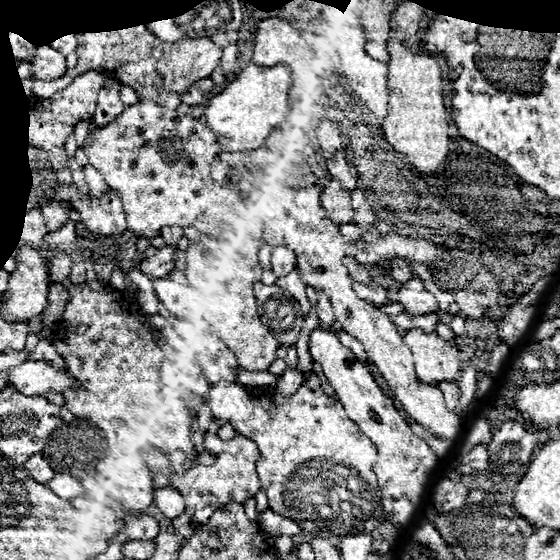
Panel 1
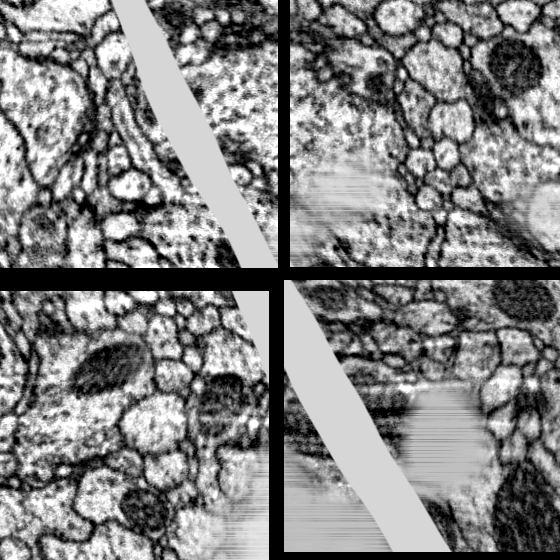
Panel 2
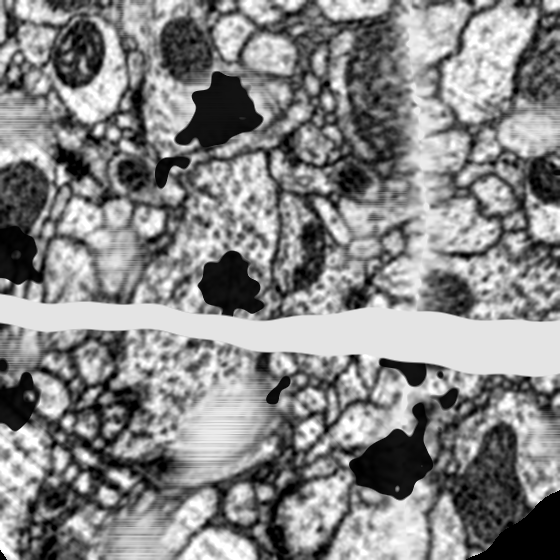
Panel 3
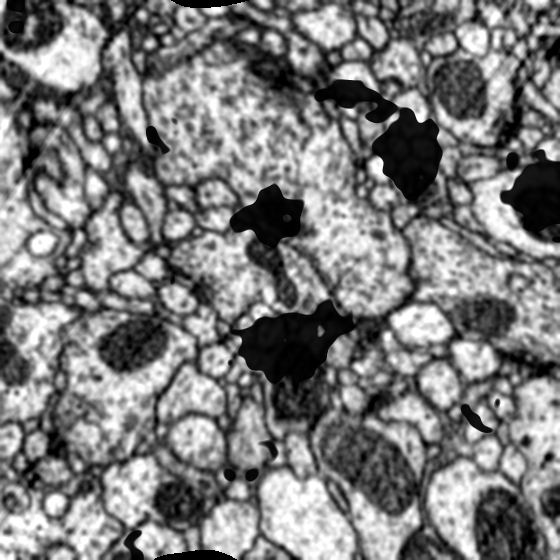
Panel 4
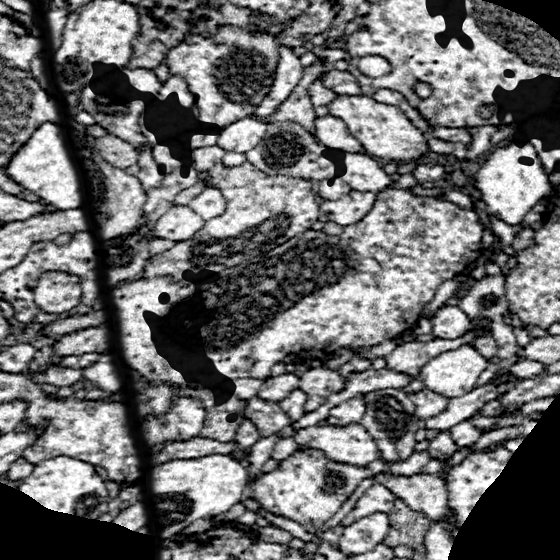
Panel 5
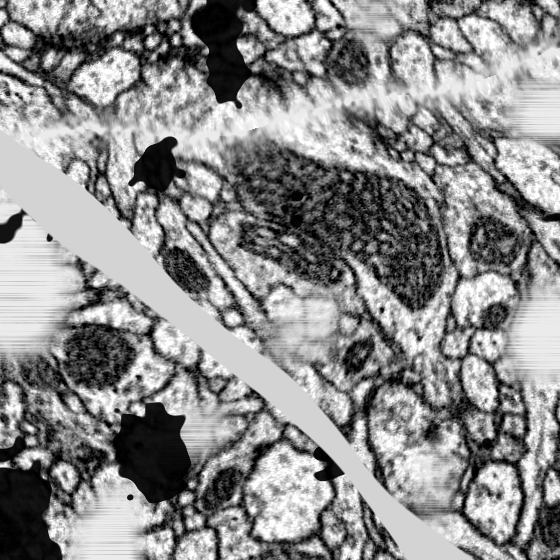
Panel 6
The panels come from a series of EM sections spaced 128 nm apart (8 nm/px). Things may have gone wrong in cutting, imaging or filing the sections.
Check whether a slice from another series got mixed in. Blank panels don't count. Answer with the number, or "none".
1

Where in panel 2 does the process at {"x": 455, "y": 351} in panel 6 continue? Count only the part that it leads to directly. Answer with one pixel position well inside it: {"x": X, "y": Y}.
{"x": 439, "y": 349}

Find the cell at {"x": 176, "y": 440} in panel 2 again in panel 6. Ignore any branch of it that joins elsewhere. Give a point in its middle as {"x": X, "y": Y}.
{"x": 172, "y": 409}

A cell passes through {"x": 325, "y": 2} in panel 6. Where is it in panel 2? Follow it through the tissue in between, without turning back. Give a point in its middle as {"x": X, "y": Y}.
{"x": 398, "y": 47}

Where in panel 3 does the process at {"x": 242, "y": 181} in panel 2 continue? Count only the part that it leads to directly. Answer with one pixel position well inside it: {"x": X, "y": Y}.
{"x": 280, "y": 363}

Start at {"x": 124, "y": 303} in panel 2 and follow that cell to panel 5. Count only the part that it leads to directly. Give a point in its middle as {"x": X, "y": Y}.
{"x": 319, "y": 96}

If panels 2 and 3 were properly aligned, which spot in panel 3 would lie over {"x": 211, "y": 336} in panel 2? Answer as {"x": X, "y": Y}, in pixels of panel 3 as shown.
{"x": 369, "y": 243}

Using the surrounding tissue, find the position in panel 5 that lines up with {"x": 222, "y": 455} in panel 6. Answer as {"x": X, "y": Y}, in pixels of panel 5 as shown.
{"x": 99, "y": 140}

